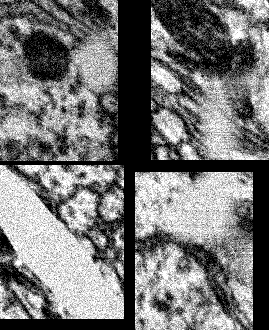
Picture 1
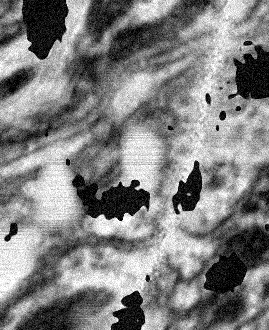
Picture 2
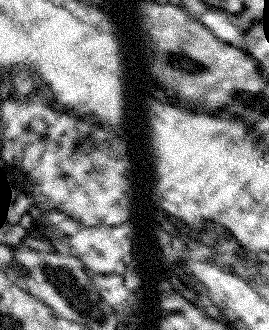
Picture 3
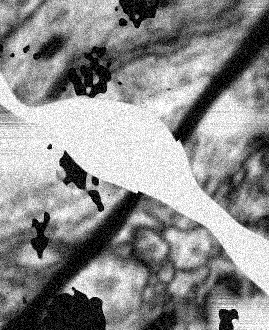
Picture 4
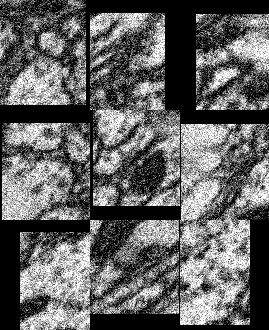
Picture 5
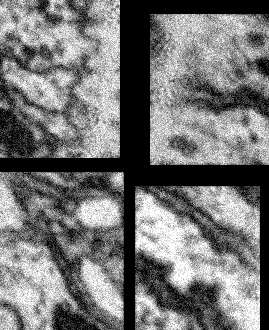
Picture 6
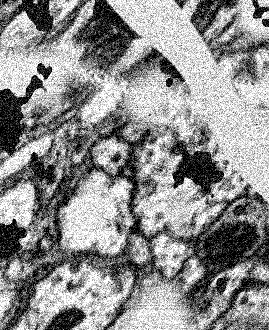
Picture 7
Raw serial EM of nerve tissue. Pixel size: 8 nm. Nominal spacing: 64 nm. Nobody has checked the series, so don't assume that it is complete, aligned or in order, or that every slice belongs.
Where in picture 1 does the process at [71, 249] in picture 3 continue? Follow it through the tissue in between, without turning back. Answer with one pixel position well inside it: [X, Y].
[79, 213]

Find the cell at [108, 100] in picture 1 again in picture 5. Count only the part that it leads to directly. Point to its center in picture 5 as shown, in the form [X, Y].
[72, 27]

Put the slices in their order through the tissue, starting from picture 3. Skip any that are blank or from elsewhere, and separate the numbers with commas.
3, 4, 6, 5, 2, 7, 1

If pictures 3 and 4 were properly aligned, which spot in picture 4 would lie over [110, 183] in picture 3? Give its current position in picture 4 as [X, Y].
[201, 152]

